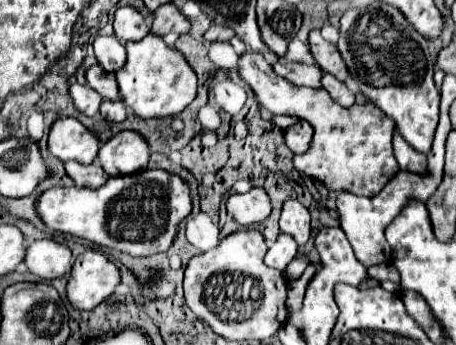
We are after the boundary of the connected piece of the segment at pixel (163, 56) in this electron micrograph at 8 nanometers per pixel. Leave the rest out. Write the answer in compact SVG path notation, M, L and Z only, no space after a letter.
M151 33L143 41L127 45L127 65L117 71L117 85L123 103L141 119L179 115L197 95L197 75L185 57Z

